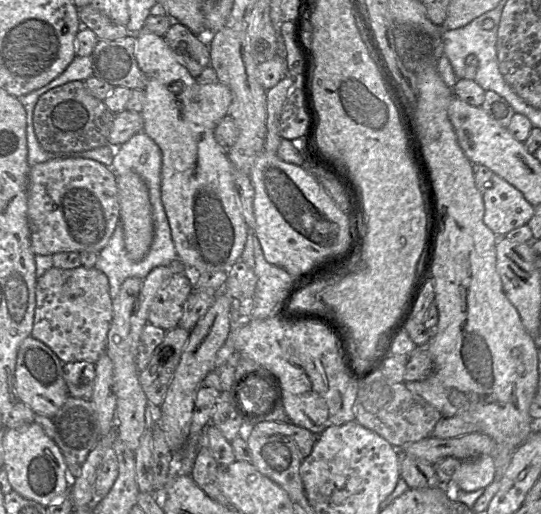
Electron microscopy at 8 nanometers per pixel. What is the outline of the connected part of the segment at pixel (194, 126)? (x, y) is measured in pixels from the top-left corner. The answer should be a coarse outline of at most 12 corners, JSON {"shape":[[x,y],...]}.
{"shape":[[137,33],[140,112],[190,273],[228,270],[248,228],[214,130],[230,89]]}

